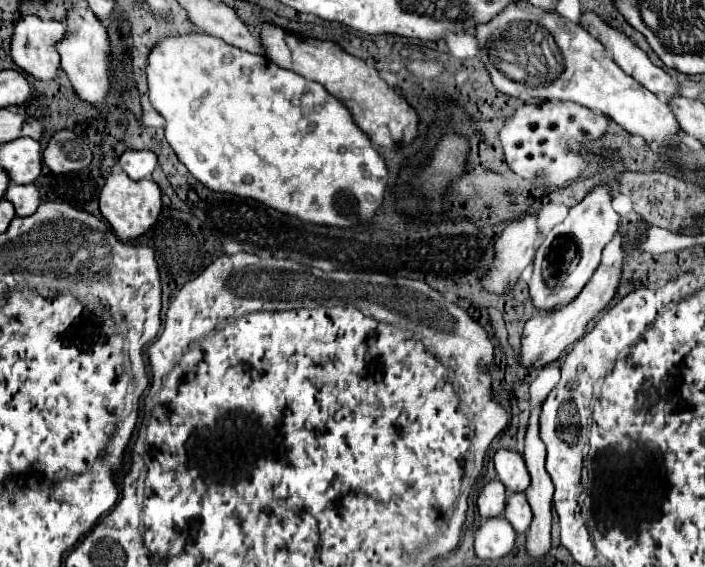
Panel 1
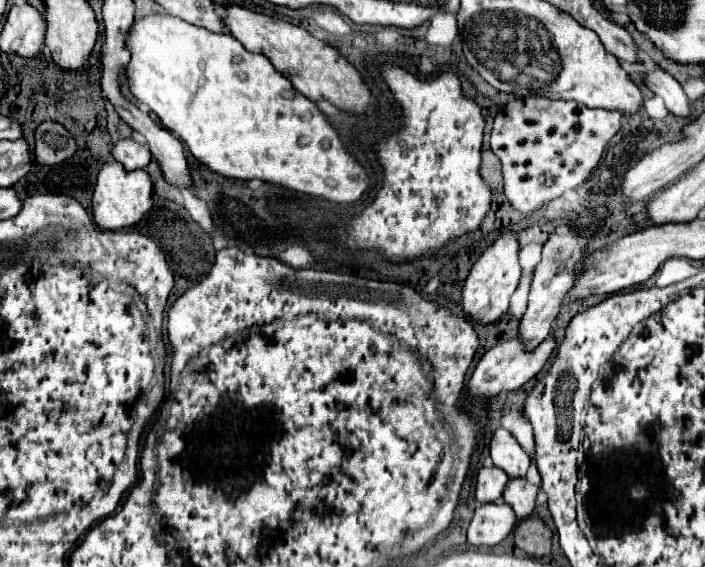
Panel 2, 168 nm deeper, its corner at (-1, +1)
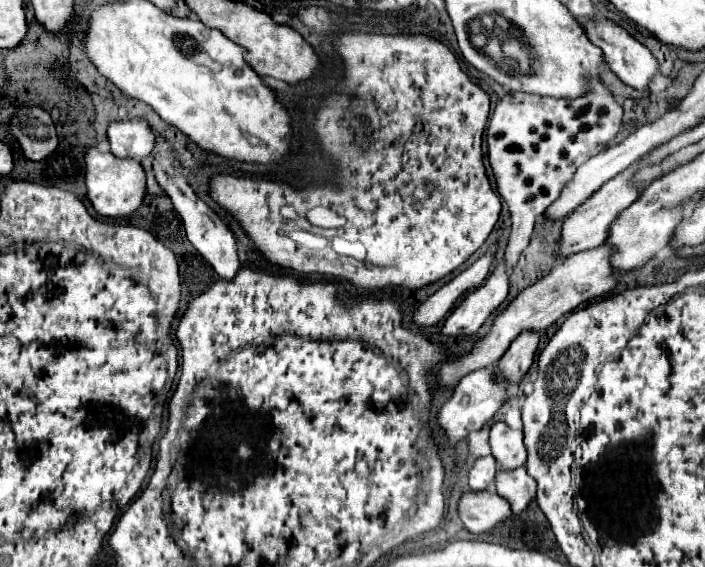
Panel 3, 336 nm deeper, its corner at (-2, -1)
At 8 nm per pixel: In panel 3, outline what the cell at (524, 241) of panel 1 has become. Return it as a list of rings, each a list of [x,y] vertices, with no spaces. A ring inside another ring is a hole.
[[[500,262],[494,268],[494,272],[484,280],[484,284],[468,292],[458,304],[458,308],[448,316],[442,328],[444,336],[456,338],[476,334],[482,328],[482,324],[508,298],[508,292],[510,292],[510,274],[506,262]]]

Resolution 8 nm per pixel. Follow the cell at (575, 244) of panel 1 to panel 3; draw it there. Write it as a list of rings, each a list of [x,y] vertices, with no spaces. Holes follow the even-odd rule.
[[[532,330],[520,332],[520,336],[510,344],[510,348],[498,360],[498,368],[500,368],[498,374],[516,386],[532,366],[534,354],[538,350],[538,342],[540,342],[540,332],[532,332]]]

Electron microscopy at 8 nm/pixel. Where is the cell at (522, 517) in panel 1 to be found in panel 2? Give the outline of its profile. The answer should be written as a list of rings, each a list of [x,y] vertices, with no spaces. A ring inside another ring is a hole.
[[[509,478],[507,486],[503,490],[503,500],[507,504],[511,504],[517,518],[523,520],[533,512],[537,492],[539,492],[539,486],[527,482],[527,478]]]

